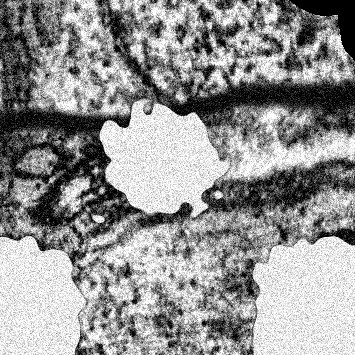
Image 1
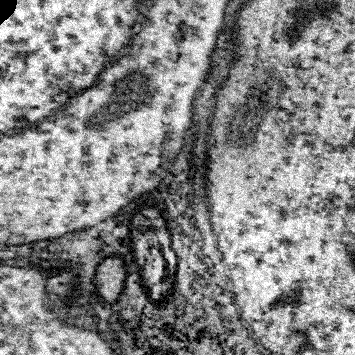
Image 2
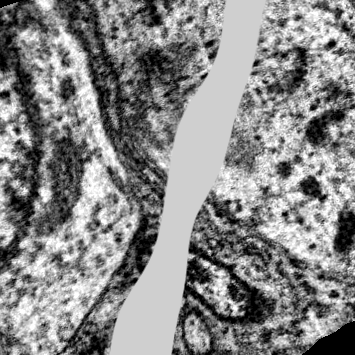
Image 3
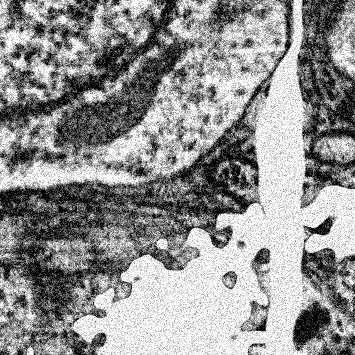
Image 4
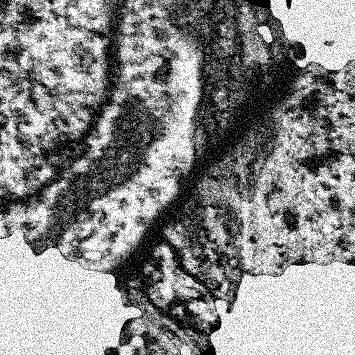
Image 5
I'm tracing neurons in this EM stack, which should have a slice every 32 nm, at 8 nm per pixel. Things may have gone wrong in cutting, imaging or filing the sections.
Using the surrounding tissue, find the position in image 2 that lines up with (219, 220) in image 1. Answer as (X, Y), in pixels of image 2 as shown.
(225, 122)

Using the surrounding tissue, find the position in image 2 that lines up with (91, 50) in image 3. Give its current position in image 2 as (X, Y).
(223, 21)

